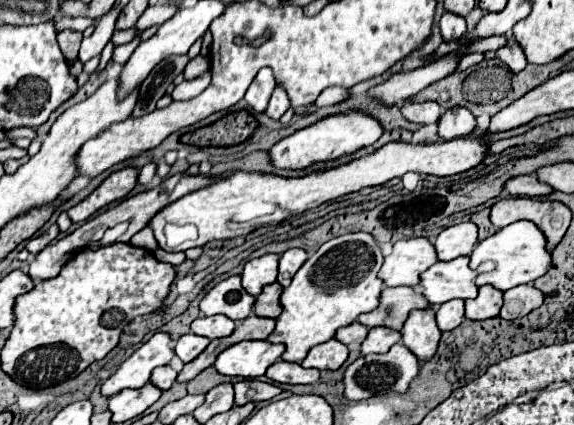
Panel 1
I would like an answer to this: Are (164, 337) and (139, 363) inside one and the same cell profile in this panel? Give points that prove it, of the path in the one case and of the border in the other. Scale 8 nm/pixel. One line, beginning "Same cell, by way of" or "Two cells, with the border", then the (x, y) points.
Same cell, by way of (156, 360), (145, 364)

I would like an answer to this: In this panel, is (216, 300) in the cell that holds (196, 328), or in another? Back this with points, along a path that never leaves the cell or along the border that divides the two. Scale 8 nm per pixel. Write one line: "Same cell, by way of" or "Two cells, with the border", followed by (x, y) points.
Two cells, with the border (201, 315), (205, 315), (208, 317), (214, 315), (225, 315), (231, 318), (231, 320), (234, 320), (238, 323)

